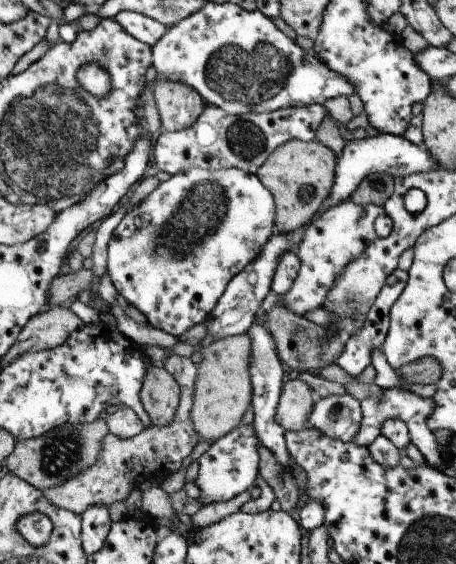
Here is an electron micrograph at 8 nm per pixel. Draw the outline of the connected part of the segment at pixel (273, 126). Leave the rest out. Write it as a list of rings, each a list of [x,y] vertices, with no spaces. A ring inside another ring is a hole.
[[[309,104],[308,106],[293,106],[281,108],[269,113],[249,113],[244,115],[226,114],[220,107],[207,105],[205,111],[200,114],[198,120],[192,126],[179,131],[162,131],[154,144],[154,162],[159,170],[168,174],[186,172],[191,168],[201,168],[209,171],[236,167],[247,173],[256,174],[257,168],[285,142],[292,139],[300,139],[306,142],[316,140],[318,127],[324,117],[328,115],[326,107],[321,104]]]

